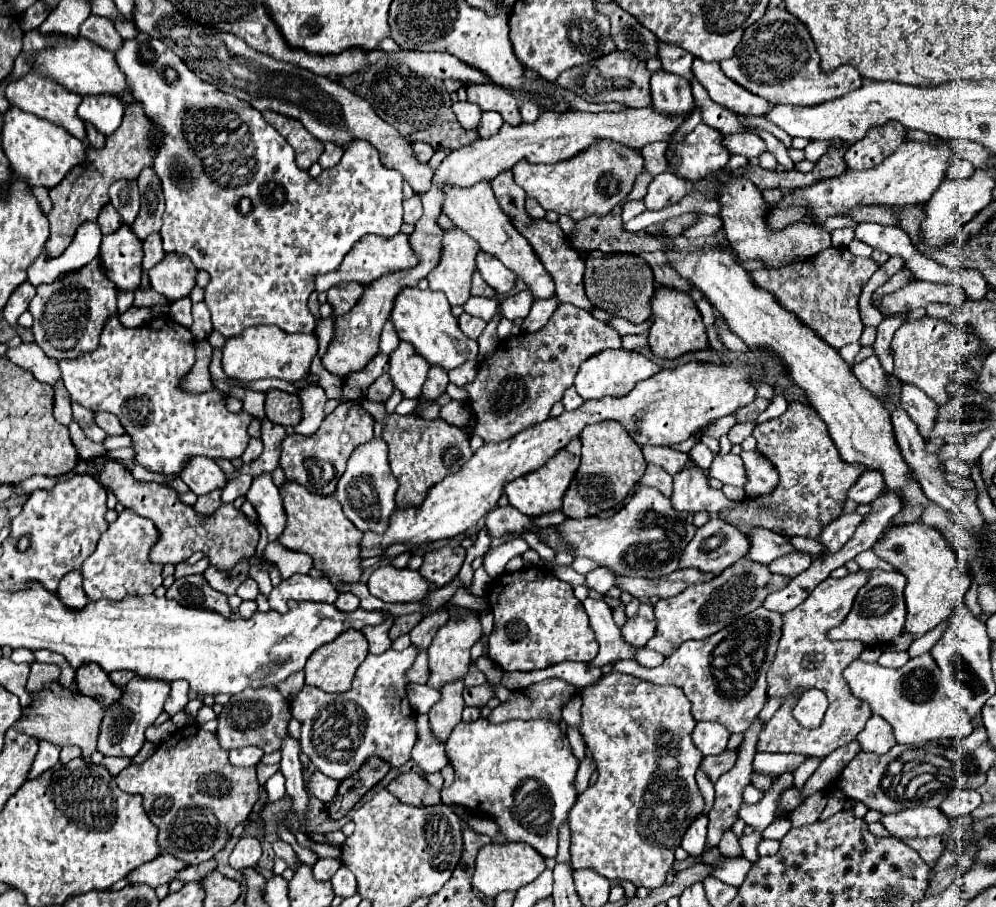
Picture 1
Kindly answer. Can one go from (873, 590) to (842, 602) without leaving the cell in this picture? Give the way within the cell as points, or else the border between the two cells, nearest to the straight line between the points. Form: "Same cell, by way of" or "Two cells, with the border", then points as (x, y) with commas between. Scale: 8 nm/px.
Two cells, with the border (833, 628), (840, 625), (846, 619), (848, 613), (852, 610), (852, 605), (858, 591), (868, 583), (871, 571)

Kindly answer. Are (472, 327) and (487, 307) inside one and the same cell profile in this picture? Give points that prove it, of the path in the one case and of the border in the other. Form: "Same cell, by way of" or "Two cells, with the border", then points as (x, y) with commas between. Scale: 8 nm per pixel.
Two cells, with the border (463, 312), (469, 313), (474, 317), (479, 317), (480, 319), (484, 319), (484, 321), (487, 322)

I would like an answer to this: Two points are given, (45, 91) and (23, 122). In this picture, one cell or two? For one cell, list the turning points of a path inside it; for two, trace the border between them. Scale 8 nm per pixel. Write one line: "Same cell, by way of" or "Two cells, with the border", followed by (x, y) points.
Two cells, with the border (11, 106), (19, 107), (26, 113), (41, 117), (54, 125), (59, 125), (70, 135), (76, 137), (76, 139), (85, 142)

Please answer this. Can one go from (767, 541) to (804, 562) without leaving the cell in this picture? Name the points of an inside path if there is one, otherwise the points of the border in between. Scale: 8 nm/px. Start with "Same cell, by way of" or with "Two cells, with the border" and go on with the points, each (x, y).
Two cells, with the border (769, 566), (776, 559), (789, 555), (791, 552), (796, 552), (797, 550)

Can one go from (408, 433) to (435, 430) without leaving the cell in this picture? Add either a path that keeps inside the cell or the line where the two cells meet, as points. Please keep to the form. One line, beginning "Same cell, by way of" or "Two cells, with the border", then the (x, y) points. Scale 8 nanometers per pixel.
Same cell, by way of (422, 429)

